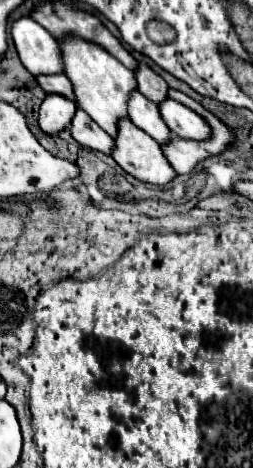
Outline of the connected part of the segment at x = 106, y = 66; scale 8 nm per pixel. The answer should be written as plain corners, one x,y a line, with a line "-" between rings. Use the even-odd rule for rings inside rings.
61,37
57,39
59,47
65,51
65,75
71,79
75,87
75,97
79,99
79,107
113,139
119,131
119,121
129,117
129,97
137,91
135,75
123,67
117,59
113,59
107,51
99,49
99,45
89,43
85,39
75,37

